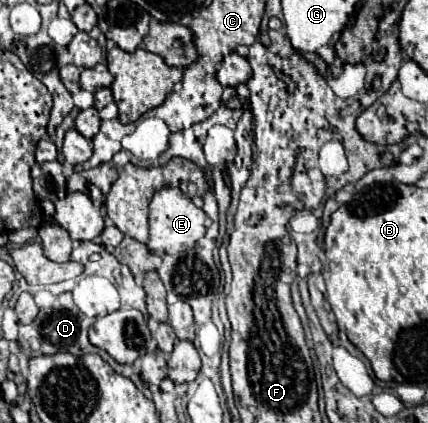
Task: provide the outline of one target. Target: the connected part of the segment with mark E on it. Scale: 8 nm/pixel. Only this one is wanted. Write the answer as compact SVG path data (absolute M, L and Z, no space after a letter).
M168 187L162 189L154 195L154 199L150 201L150 241L148 241L148 249L152 249L152 253L184 253L188 249L192 249L192 245L196 245L196 241L200 237L204 237L206 227L206 213L202 209L198 209L190 199L186 199L182 195L180 189L176 187Z

